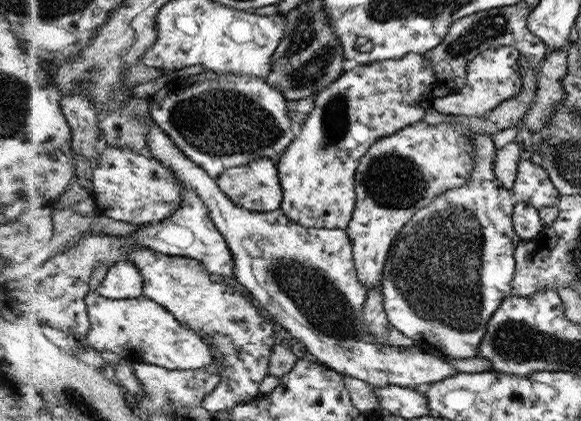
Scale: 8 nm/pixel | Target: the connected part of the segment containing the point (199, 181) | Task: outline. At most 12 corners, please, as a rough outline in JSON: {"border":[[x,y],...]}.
{"border":[[149,113],[235,277],[320,364],[373,388],[458,373],[378,345],[346,230],[240,207]]}

